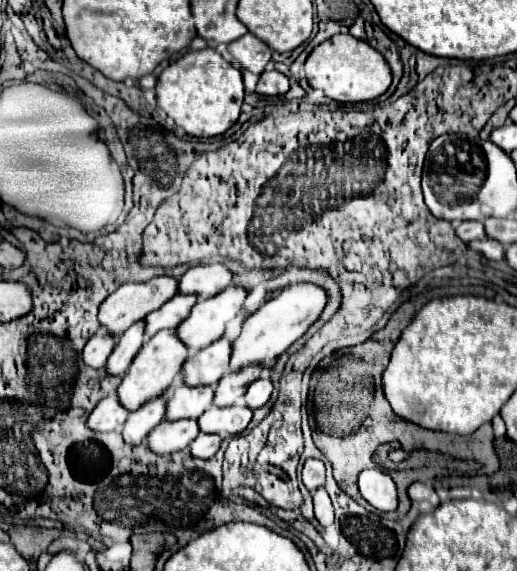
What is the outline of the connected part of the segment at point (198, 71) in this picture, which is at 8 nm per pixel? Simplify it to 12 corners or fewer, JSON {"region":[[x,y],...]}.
{"region":[[212,48],[158,76],[158,106],[190,136],[224,134],[240,70]]}

